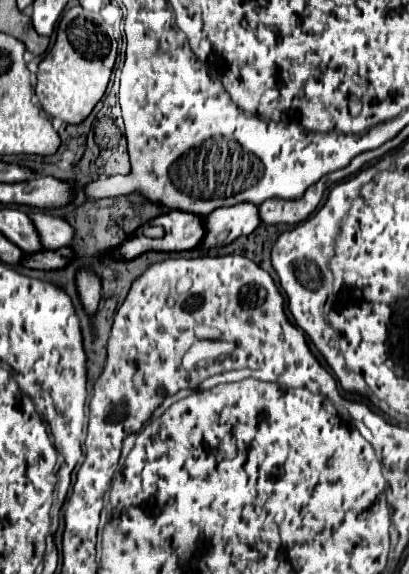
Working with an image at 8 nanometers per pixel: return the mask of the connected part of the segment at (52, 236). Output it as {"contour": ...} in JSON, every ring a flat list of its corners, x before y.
{"contour":[[32,212,28,216,40,236,42,248,58,250,58,248,64,248,72,242,74,230,70,228,70,224,64,218,58,218,48,212]]}

